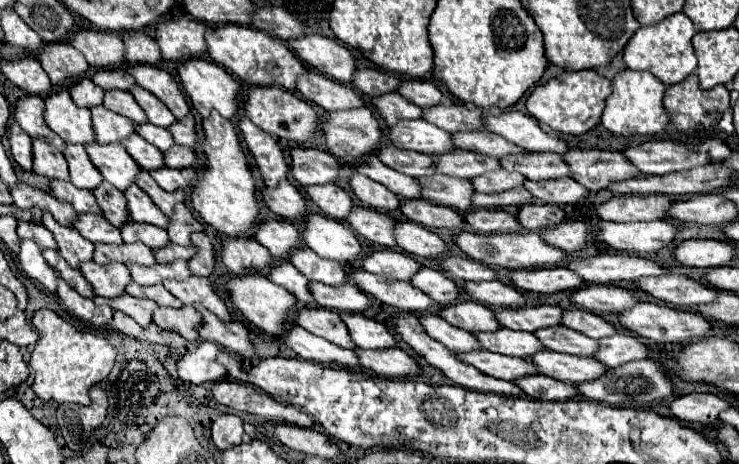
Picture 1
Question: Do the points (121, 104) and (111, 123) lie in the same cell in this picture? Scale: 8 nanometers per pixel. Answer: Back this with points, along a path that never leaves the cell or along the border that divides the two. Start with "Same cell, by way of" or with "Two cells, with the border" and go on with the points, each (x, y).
Two cells, with the border (103, 105), (108, 110), (126, 117), (138, 125)

